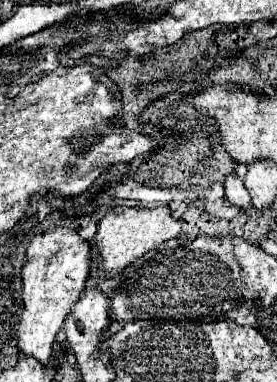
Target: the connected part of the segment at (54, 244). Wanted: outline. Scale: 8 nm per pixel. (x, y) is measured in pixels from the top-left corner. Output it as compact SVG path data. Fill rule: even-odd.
M50 227L28 243L26 261L22 267L24 313L18 329L18 347L24 355L32 355L40 363L48 363L56 333L62 329L70 307L80 299L84 291L90 263L90 243L84 241L72 227Z

